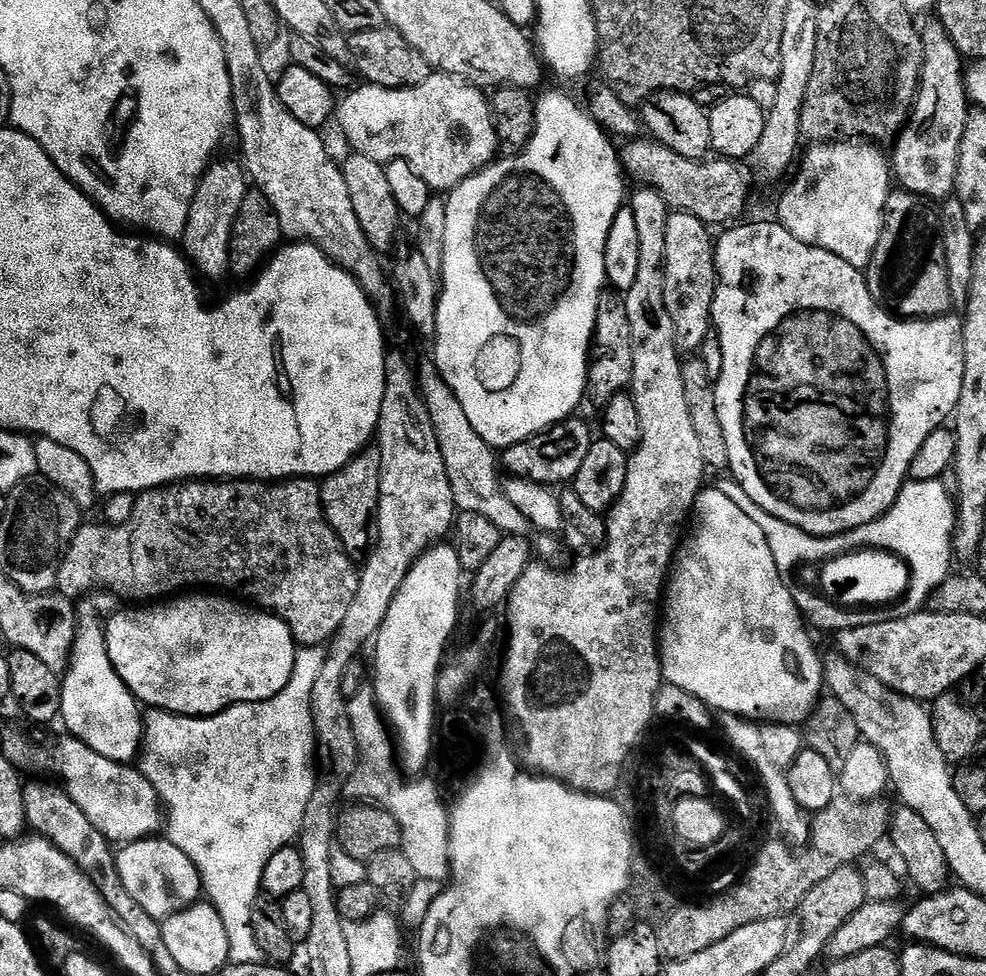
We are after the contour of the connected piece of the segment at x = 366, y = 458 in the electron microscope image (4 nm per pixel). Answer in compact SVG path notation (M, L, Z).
M376 450L358 453L336 475L323 477L320 484L320 503L324 506L326 522L353 558L363 557L374 543L374 521L379 497L380 454Z

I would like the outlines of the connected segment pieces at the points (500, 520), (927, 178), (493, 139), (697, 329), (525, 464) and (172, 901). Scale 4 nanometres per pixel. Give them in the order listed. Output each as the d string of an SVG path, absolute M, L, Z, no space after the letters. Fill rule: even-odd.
M435 363L419 365L418 379L420 393L424 395L426 410L430 414L430 422L434 422L434 434L438 434L438 446L442 450L442 459L446 462L446 474L450 474L450 490L454 490L457 509L490 518L490 522L494 522L494 526L498 526L504 536L527 537L527 532L530 532L528 519L526 514L522 514L522 510L518 510L518 506L514 506L514 502L506 498L502 476L498 471L498 456L492 445L478 435L474 426L470 426L466 410L462 410L458 398L440 377Z
M932 18L928 25L923 25L922 39L924 65L920 71L920 89L916 91L916 101L912 103L907 124L900 129L900 135L894 141L896 149L890 152L890 168L895 183L903 191L913 192L932 202L943 202L956 191L960 143L970 101L960 68L960 51L940 25L939 19Z
M429 74L426 82L413 88L379 88L370 83L360 87L364 88L353 87L347 93L349 96L339 101L334 113L335 123L340 123L352 152L374 158L374 162L382 165L392 160L405 160L414 174L422 178L422 182L426 182L430 189L440 194L456 188L466 178L497 159L498 137L496 123L492 121L490 100L487 95L483 96L479 92L481 89L475 83L458 76Z
M669 211L668 221L666 222L666 258L664 259L664 305L666 312L670 315L670 322L674 327L675 346L682 354L694 354L700 349L704 340L704 336L711 331L711 313L712 313L712 299L716 293L716 257L714 255L714 236L711 236L709 225L703 224L698 218L694 218L694 214L686 214L681 211Z
M576 419L563 420L553 428L531 436L529 440L509 444L502 452L503 471L508 471L507 475L517 480L532 480L545 486L567 485L578 474L594 439L591 426L584 420Z
M167 838L134 840L123 845L116 852L116 865L118 874L122 874L122 883L126 885L126 890L130 890L134 902L138 902L138 906L142 906L142 910L146 910L146 914L150 914L157 922L167 920L169 916L181 912L183 908L188 908L201 899L202 885L194 862L190 862L190 858L186 858L186 854L182 854L182 850L178 850L178 846L171 844Z

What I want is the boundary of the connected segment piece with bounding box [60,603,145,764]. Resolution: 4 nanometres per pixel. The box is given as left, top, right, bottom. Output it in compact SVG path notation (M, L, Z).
M83 604L76 614L76 637L60 685L60 720L68 727L67 735L86 742L94 754L102 754L102 758L110 758L115 764L128 764L142 752L145 729L142 708L110 662L102 620L96 617L95 606Z

